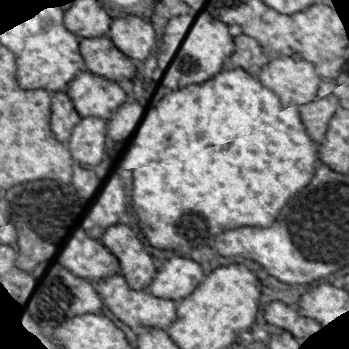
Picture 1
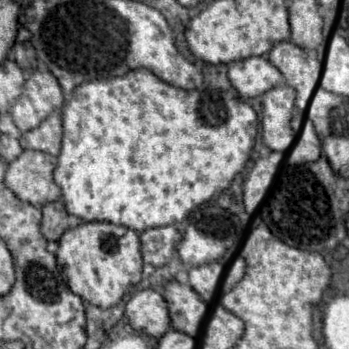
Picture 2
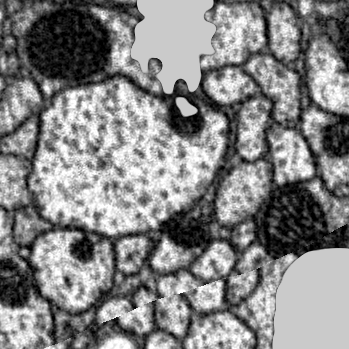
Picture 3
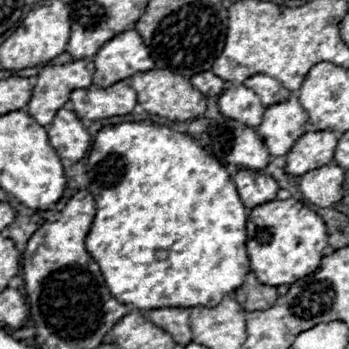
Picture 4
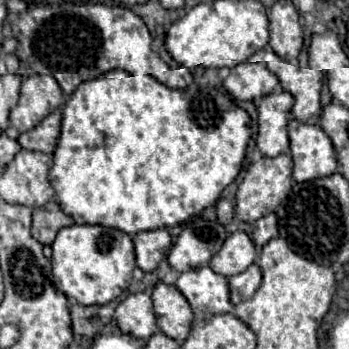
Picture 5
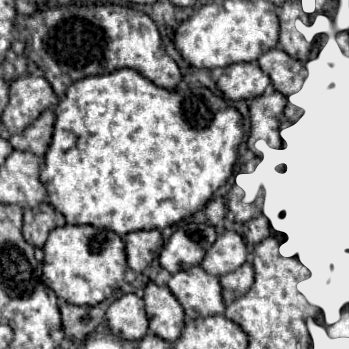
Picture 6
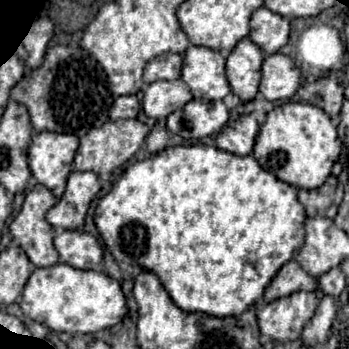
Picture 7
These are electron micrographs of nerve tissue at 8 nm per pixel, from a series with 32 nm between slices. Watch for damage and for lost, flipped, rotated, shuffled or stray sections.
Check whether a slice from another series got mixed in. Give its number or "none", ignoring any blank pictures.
none

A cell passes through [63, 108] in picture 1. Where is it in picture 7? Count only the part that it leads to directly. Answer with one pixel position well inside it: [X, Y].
[166, 66]

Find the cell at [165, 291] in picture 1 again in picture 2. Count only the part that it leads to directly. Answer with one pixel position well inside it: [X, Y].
[253, 77]

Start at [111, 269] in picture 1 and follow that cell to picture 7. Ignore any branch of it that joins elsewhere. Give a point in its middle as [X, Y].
[49, 157]

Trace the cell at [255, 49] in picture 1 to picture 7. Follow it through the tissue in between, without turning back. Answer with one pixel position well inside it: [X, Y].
[324, 201]

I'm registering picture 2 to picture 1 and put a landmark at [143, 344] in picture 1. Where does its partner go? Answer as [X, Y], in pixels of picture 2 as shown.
[315, 40]

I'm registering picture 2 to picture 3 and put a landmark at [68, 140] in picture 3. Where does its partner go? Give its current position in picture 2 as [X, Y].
[93, 135]

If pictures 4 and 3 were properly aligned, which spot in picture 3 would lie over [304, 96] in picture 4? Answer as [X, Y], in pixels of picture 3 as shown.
[226, 317]

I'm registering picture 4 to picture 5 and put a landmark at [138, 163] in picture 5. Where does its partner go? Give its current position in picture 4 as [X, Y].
[176, 221]

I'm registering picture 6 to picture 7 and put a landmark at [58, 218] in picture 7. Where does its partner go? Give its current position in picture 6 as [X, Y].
[275, 101]

